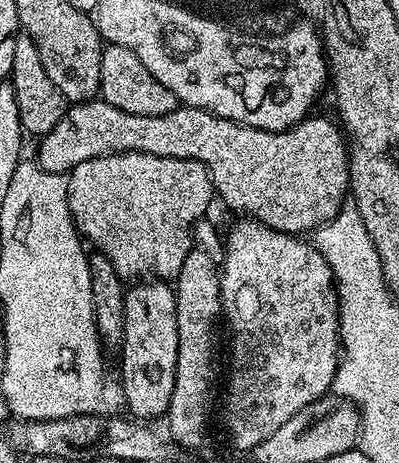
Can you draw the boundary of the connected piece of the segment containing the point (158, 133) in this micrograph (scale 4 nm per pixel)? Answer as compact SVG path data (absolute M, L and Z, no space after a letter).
M96 98L86 100L84 104L71 104L64 111L61 122L57 122L54 130L38 141L37 163L46 172L67 174L81 166L81 162L89 162L89 158L108 156L114 152L144 152L196 160L205 166L214 195L218 199L220 196L233 211L239 212L235 214L242 214L278 232L307 234L333 220L343 206L343 196L345 200L349 192L348 141L334 119L331 121L323 116L314 116L286 128L284 132L270 132L186 106L174 108L169 114L161 114L157 118L141 118L141 114L125 114L125 110L117 110L117 106L109 106L109 102Z

